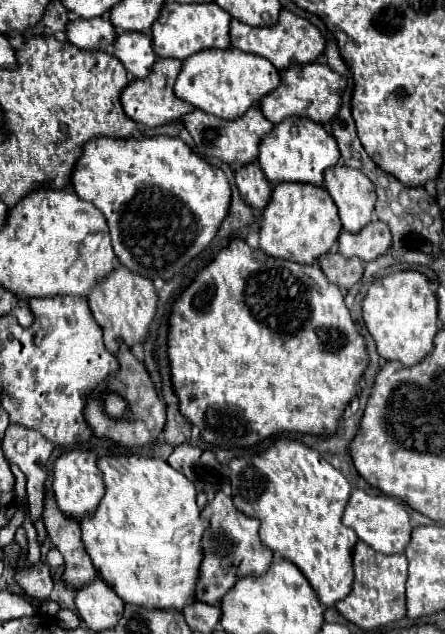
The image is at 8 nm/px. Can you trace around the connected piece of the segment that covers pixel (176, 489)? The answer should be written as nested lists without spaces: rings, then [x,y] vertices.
[[[146,455],[102,457],[98,459],[98,467],[104,473],[106,493],[92,519],[80,523],[82,541],[98,575],[126,603],[182,613],[184,607],[196,601],[194,587],[198,585],[198,567],[202,563],[202,535],[208,527],[196,505],[194,485],[166,461]]]

